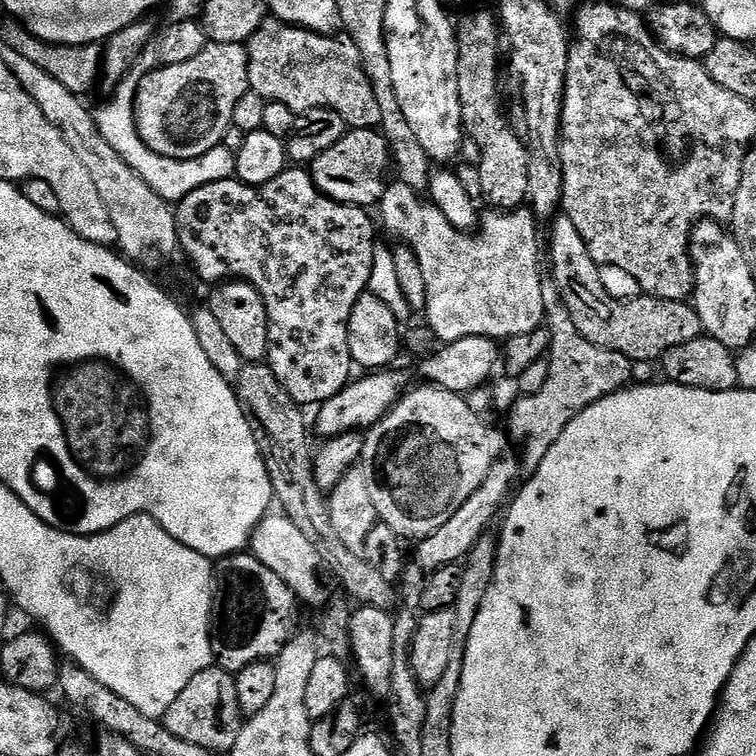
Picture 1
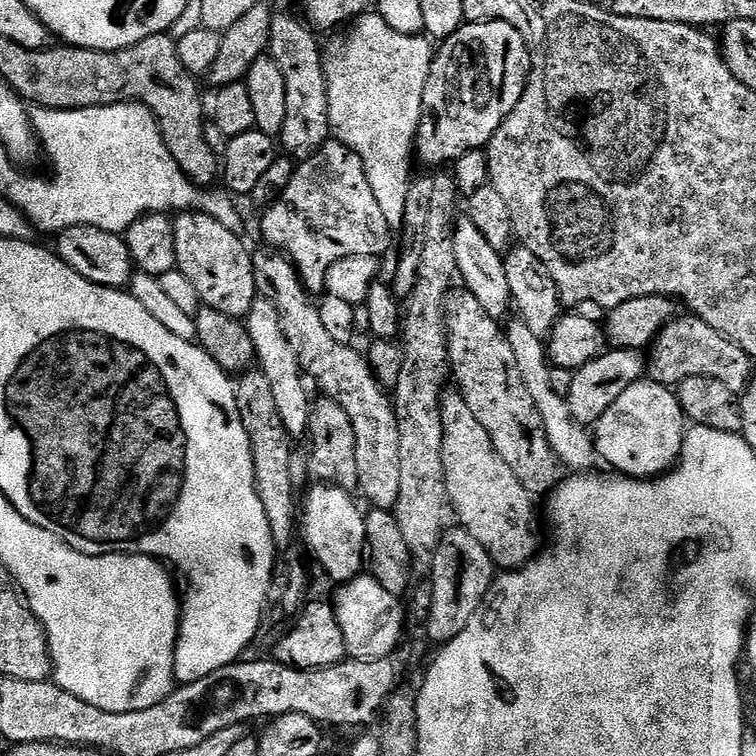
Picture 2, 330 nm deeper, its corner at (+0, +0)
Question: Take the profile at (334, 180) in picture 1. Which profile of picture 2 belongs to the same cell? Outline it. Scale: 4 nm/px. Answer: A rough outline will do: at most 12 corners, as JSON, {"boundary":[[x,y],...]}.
{"boundary":[[501,20],[433,55],[414,152],[451,165],[518,106],[530,50]]}

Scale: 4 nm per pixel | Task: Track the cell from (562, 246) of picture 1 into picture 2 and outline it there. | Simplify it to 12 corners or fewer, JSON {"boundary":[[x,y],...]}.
{"boundary":[[691,314],[652,341],[646,376],[718,378],[743,393],[754,361]]}

